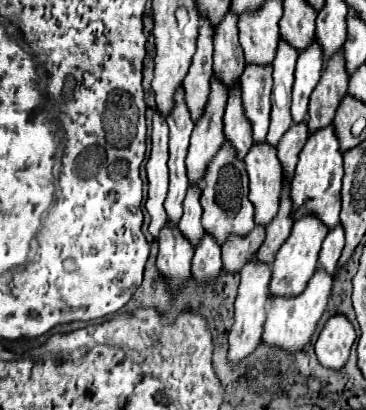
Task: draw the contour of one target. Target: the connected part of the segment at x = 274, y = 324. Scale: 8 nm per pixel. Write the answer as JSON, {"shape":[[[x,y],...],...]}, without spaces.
{"shape":[[[318,267],[316,273],[312,275],[312,281],[308,281],[308,285],[304,287],[304,293],[300,293],[300,297],[268,297],[268,315],[264,321],[262,339],[268,345],[282,347],[288,353],[300,351],[310,341],[314,327],[326,309],[330,287],[332,287],[332,275],[324,273],[324,269]]]}

